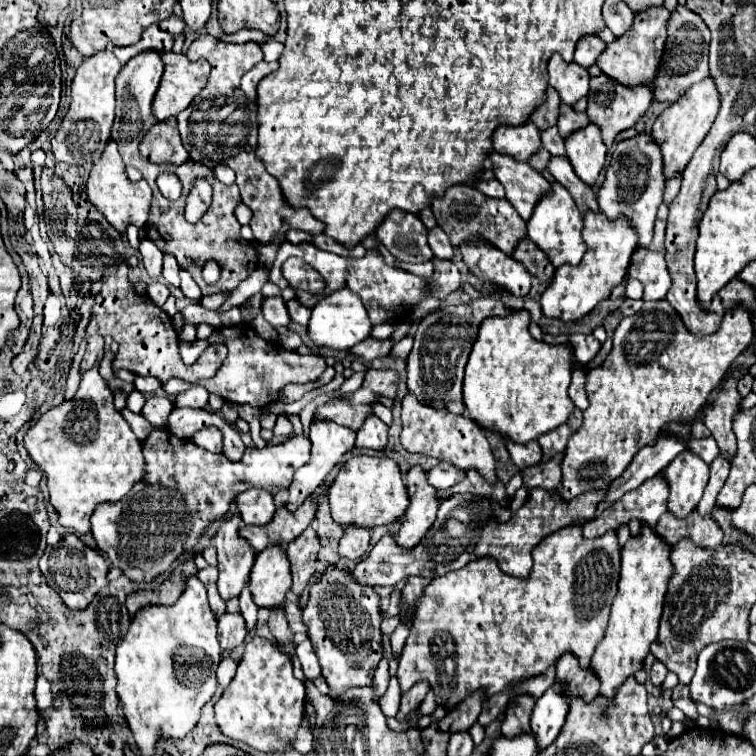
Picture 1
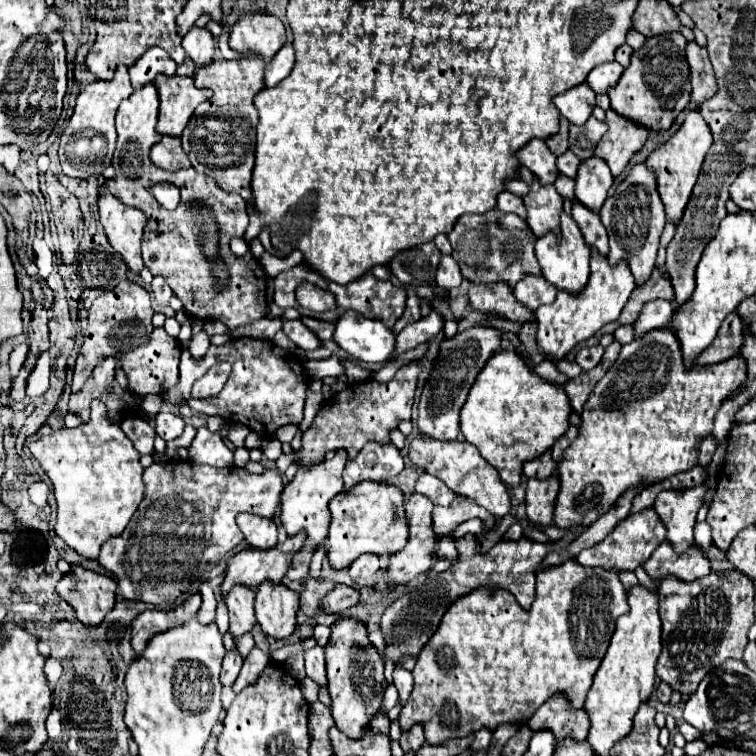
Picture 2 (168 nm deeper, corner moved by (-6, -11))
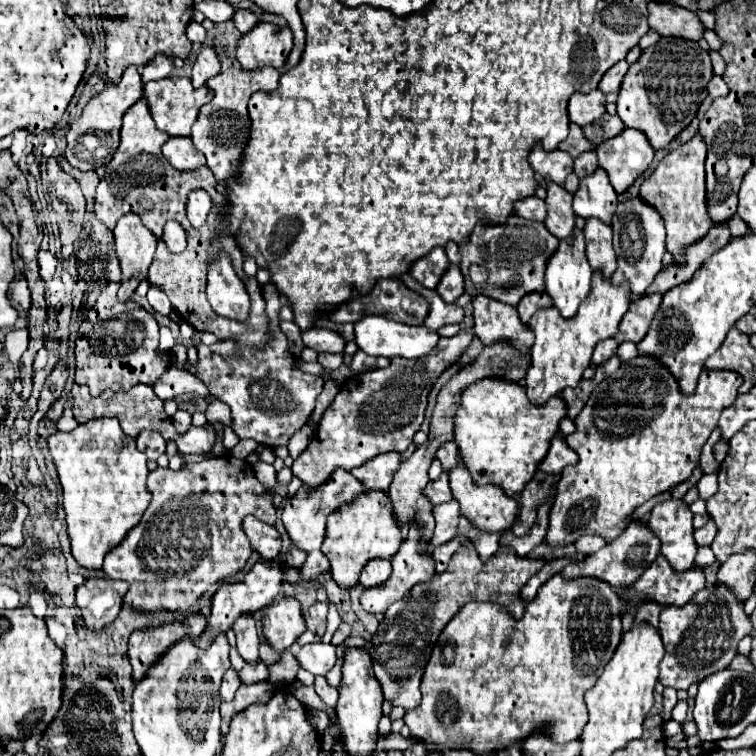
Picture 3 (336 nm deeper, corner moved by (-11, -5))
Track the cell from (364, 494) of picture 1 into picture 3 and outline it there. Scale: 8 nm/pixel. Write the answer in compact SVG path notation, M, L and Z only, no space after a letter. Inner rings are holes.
M367 491L359 501L343 505L341 511L331 513L327 521L327 535L323 541L323 555L329 559L331 577L343 589L351 589L359 583L363 567L371 559L391 559L403 543L401 527L391 517L391 503L383 491Z

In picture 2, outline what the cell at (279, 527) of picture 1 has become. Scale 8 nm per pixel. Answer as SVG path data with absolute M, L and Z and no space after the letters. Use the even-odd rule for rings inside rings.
M306 531L288 537L284 543L278 543L272 549L254 549L254 547L242 549L228 561L226 577L222 583L222 595L226 595L230 587L238 583L248 587L258 587L268 579L272 583L280 583L290 567L292 555L302 549L304 541Z

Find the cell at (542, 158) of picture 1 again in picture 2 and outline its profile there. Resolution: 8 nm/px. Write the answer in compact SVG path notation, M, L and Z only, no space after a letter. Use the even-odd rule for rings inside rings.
M558 175L556 181L554 181L554 189L566 197L566 199L572 199L574 197L574 179L566 177L566 175Z

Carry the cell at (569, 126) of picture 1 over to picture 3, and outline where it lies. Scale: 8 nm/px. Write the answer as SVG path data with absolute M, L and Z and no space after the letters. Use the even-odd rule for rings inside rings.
M605 115L601 121L597 123L591 123L587 127L583 127L585 131L585 137L593 143L593 145L599 145L611 137L617 137L621 131L625 129L625 125L621 123L621 119L617 115Z

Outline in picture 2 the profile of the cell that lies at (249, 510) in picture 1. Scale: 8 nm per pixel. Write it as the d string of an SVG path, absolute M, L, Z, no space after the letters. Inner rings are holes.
M238 513L236 523L238 523L240 531L244 533L246 543L256 549L270 549L278 541L274 519L260 517L254 513Z

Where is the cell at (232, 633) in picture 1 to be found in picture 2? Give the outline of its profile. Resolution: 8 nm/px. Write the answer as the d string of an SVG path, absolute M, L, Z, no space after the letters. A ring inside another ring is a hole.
M230 649L224 655L222 661L222 685L232 685L240 673L242 667L242 655L238 649Z

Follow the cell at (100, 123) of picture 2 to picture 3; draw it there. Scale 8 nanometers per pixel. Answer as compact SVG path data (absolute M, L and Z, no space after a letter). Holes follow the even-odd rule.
M137 67L127 69L121 81L95 95L83 109L83 115L67 131L67 161L79 171L95 171L107 165L119 147L119 129L125 111L143 97L143 81ZM103 163L103 165L101 165Z

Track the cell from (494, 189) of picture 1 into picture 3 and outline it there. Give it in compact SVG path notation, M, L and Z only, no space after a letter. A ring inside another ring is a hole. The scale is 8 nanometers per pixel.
M527 197L515 203L517 207L517 215L529 221L545 221L547 217L547 209L545 209L545 201L539 197Z

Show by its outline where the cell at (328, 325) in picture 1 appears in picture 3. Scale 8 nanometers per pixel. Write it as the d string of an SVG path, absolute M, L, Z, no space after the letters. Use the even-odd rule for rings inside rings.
M363 317L363 321L355 323L355 343L369 355L375 357L405 357L419 359L433 351L439 341L439 333L427 327L411 327L397 321L389 321L387 317Z

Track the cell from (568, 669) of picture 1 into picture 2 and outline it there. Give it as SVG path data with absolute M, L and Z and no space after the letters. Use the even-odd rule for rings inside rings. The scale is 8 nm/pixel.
M556 693L554 697L550 697L550 701L546 701L542 707L538 707L538 711L532 715L528 725L534 731L538 731L540 727L550 727L550 731L554 731L554 735L558 735L558 743L566 735L570 735L576 741L582 741L588 737L590 719L588 719L588 713L584 707L576 709L566 699L566 695Z

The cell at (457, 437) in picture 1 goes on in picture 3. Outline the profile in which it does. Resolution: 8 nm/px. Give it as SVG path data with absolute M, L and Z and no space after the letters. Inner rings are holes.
M459 461L459 465L449 473L449 483L451 483L453 497L455 497L455 501L459 503L461 515L467 517L475 529L481 529L481 531L487 531L487 533L501 533L501 531L505 531L505 529L511 529L511 525L513 525L515 519L517 519L519 505L517 505L515 499L507 497L507 495L503 493L503 489L499 489L499 487L495 487L495 485L477 487L477 485L471 481L471 475L467 473L467 469L461 465L461 461Z

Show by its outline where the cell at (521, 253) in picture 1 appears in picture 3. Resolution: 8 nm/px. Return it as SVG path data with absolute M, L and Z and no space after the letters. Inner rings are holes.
M531 293L523 297L523 301L517 307L517 313L519 313L521 323L527 323L535 311L547 309L547 307L551 307L551 299L545 293Z

